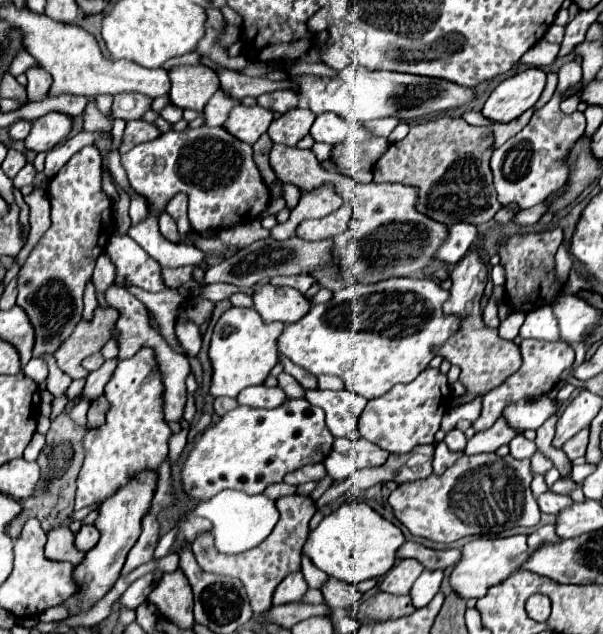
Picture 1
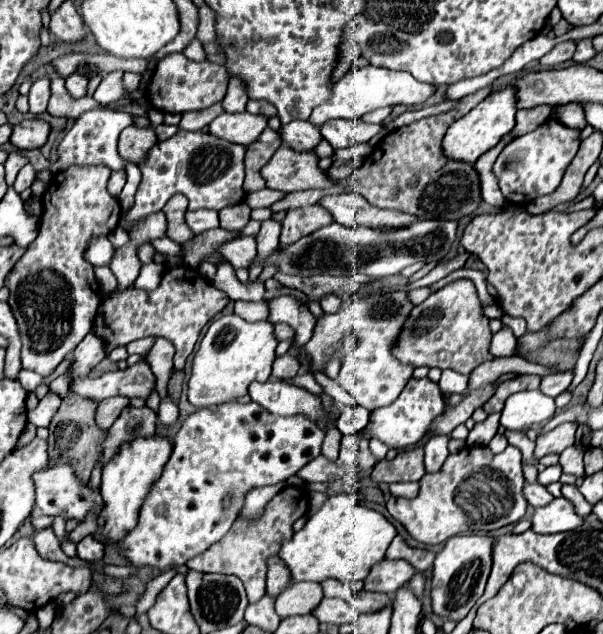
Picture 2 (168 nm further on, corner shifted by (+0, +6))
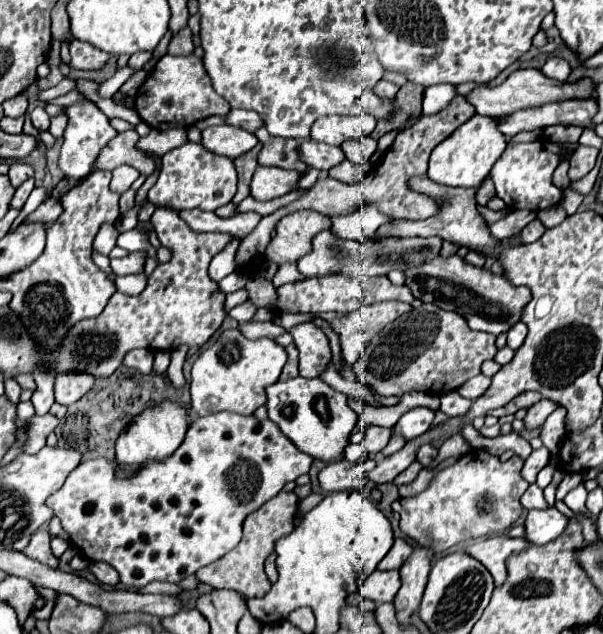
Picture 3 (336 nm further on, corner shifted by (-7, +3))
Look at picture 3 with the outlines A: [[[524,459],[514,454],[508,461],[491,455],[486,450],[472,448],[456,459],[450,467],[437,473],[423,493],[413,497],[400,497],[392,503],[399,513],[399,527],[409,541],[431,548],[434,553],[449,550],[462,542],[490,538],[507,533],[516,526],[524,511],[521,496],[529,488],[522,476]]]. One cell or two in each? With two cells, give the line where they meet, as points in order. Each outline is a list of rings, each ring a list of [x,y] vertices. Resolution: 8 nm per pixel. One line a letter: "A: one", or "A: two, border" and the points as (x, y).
A: one

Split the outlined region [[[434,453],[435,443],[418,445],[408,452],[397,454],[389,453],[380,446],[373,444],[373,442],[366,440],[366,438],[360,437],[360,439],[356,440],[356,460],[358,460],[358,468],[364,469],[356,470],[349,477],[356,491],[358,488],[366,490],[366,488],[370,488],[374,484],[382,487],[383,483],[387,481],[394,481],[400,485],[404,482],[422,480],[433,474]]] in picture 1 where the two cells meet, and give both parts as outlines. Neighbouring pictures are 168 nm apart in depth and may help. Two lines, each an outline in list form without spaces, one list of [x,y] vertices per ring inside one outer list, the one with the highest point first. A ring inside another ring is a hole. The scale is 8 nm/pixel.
[[[360,437],[356,440],[356,460],[358,460],[358,468],[376,468],[384,465],[389,457],[389,452],[380,448]]]
[[[435,443],[418,445],[403,454],[389,453],[384,465],[376,468],[356,470],[350,477],[354,490],[366,490],[374,484],[382,487],[384,482],[394,481],[398,485],[428,478],[433,474]]]

